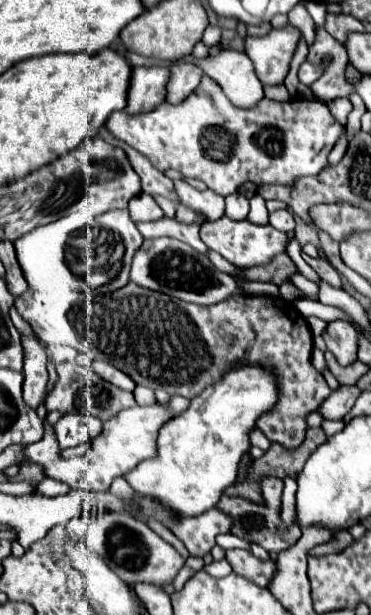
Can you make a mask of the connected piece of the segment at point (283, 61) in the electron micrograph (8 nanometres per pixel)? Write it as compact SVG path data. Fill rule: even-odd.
M292 24L272 28L264 36L246 36L244 52L254 62L256 76L262 84L276 86L284 82L300 38L302 32Z

